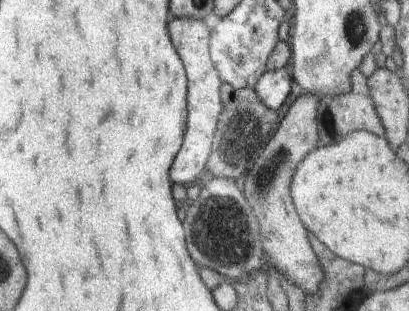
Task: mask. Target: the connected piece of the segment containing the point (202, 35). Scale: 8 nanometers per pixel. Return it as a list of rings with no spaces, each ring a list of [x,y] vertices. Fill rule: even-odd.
[[[179,17],[171,19],[169,25],[169,37],[183,61],[185,73],[187,73],[187,129],[183,145],[171,165],[171,181],[179,185],[197,182],[197,177],[207,169],[208,159],[213,151],[214,133],[218,121],[225,115],[226,108],[223,106],[221,97],[221,81],[209,53],[209,37],[211,29],[203,19],[193,17]]]

